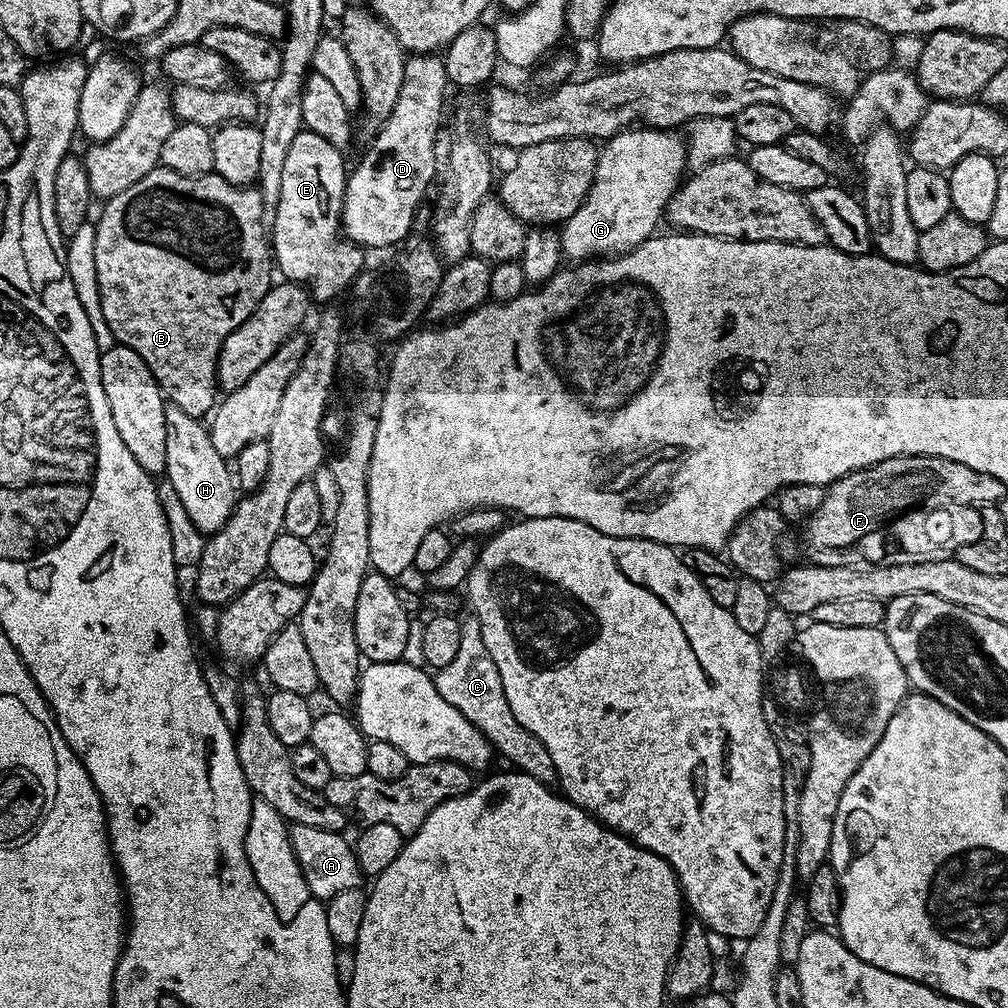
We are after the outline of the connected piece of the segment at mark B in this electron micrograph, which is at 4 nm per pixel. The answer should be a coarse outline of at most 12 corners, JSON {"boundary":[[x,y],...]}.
{"boundary":[[158,166],[103,205],[112,339],[218,403],[274,283],[259,187]]}

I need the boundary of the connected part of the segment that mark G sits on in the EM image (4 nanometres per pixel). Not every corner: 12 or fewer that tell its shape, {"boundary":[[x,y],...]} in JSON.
{"boundary":[[633,126],[599,149],[559,229],[569,261],[652,239],[685,175],[672,130]]}

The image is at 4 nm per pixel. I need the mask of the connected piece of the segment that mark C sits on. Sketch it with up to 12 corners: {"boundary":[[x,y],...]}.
{"boundary":[[474,614],[435,673],[442,698],[513,769],[547,785],[550,750],[514,718]]}

